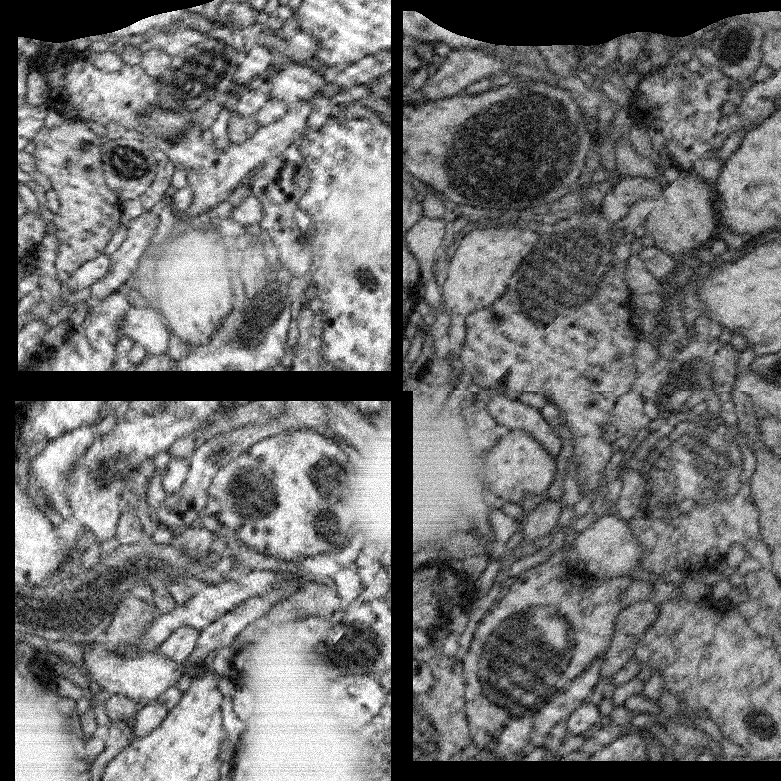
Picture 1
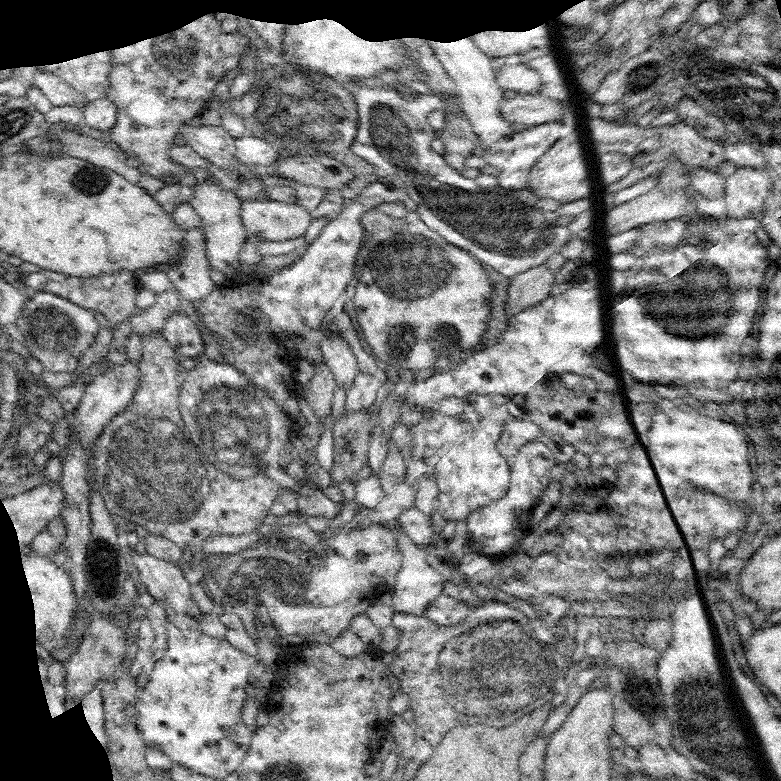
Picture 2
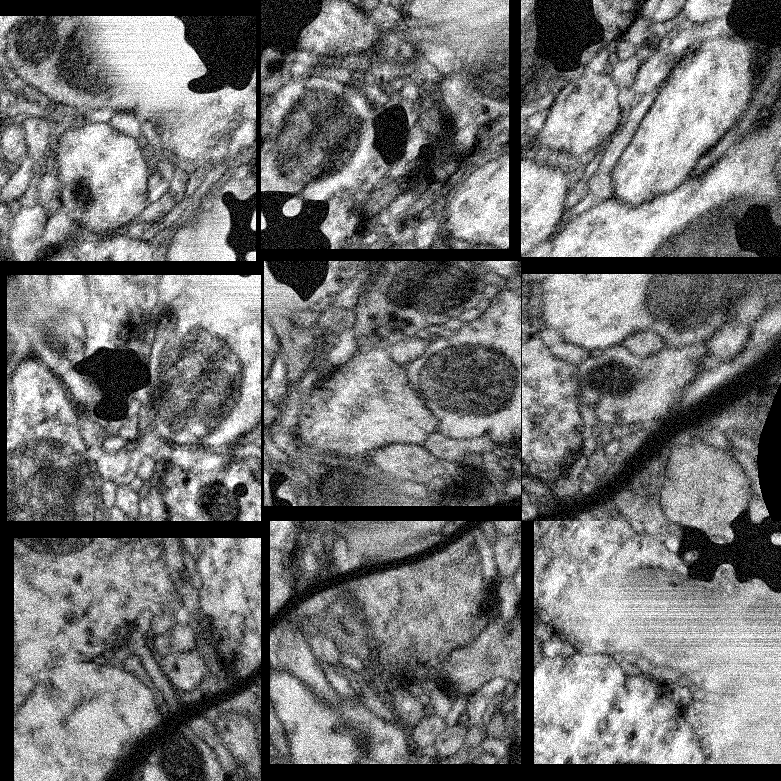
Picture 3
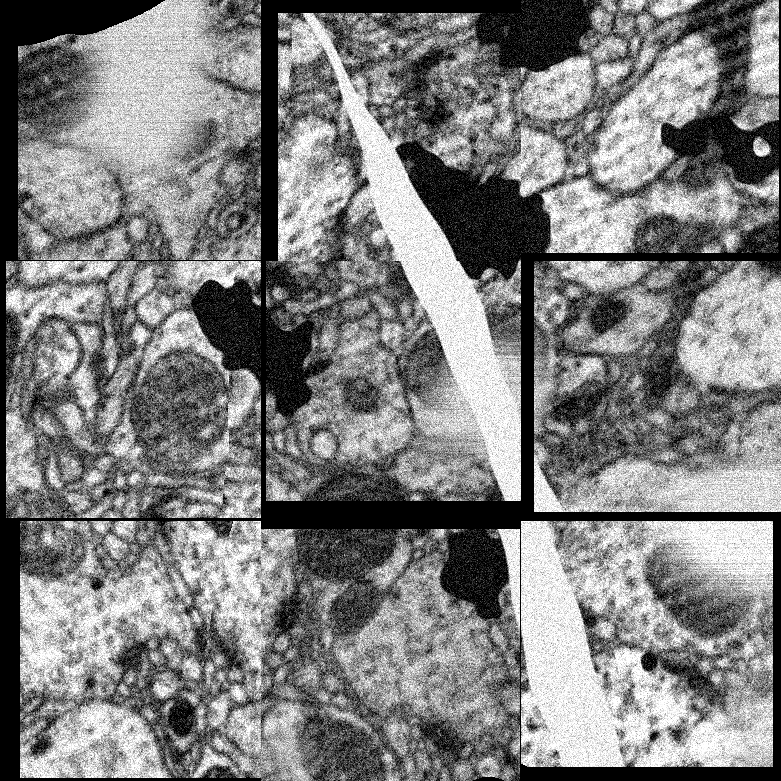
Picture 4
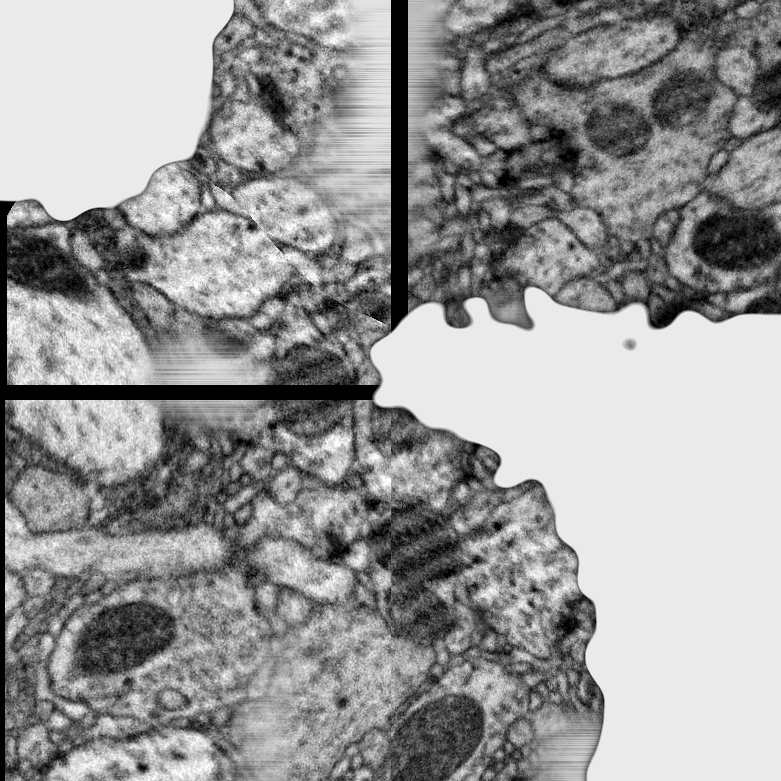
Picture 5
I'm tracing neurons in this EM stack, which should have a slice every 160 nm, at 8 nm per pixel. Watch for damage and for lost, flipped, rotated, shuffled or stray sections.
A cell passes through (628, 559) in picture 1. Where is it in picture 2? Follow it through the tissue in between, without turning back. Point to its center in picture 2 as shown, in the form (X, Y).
(416, 588)

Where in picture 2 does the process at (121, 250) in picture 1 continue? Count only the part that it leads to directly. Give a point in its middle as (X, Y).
(520, 108)

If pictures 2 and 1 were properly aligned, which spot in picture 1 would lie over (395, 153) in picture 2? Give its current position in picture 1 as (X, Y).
(111, 471)

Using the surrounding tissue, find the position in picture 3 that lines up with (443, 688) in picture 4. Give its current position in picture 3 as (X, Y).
(459, 653)

